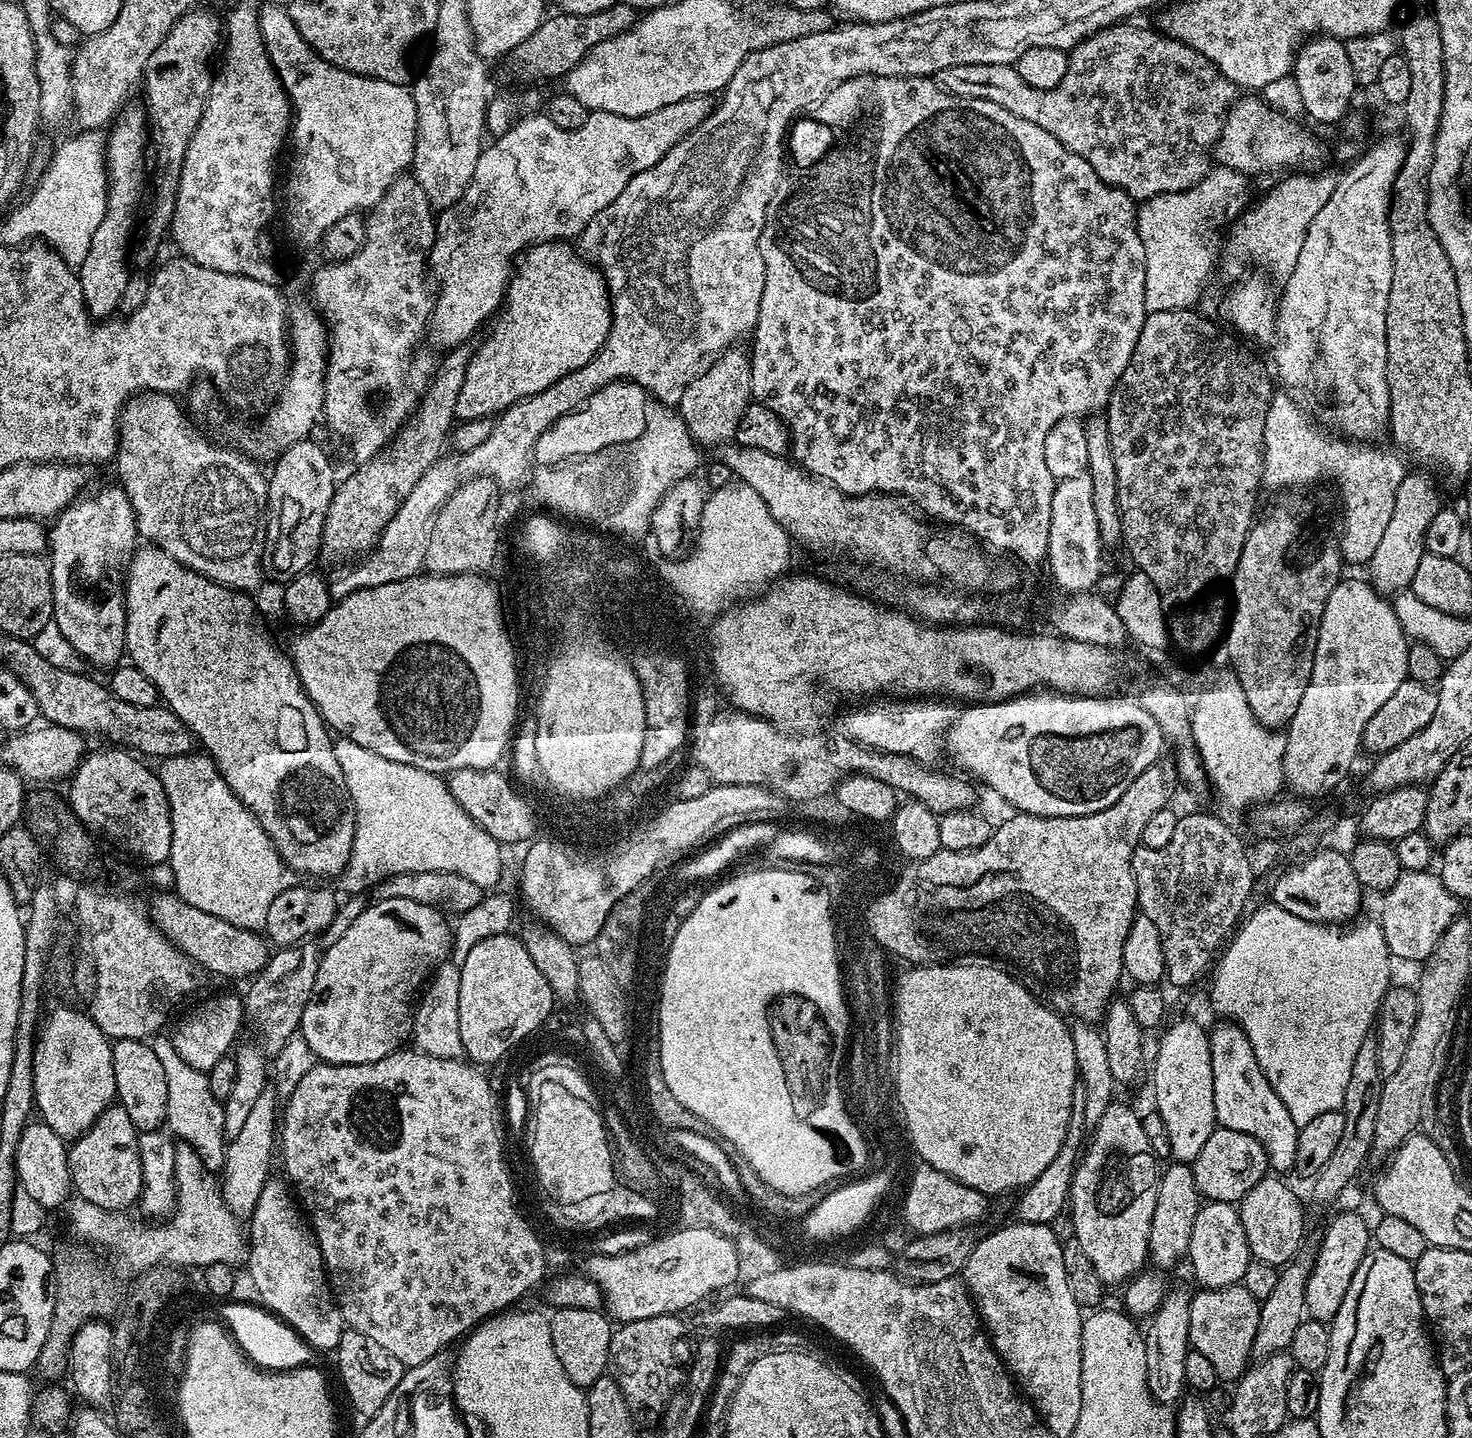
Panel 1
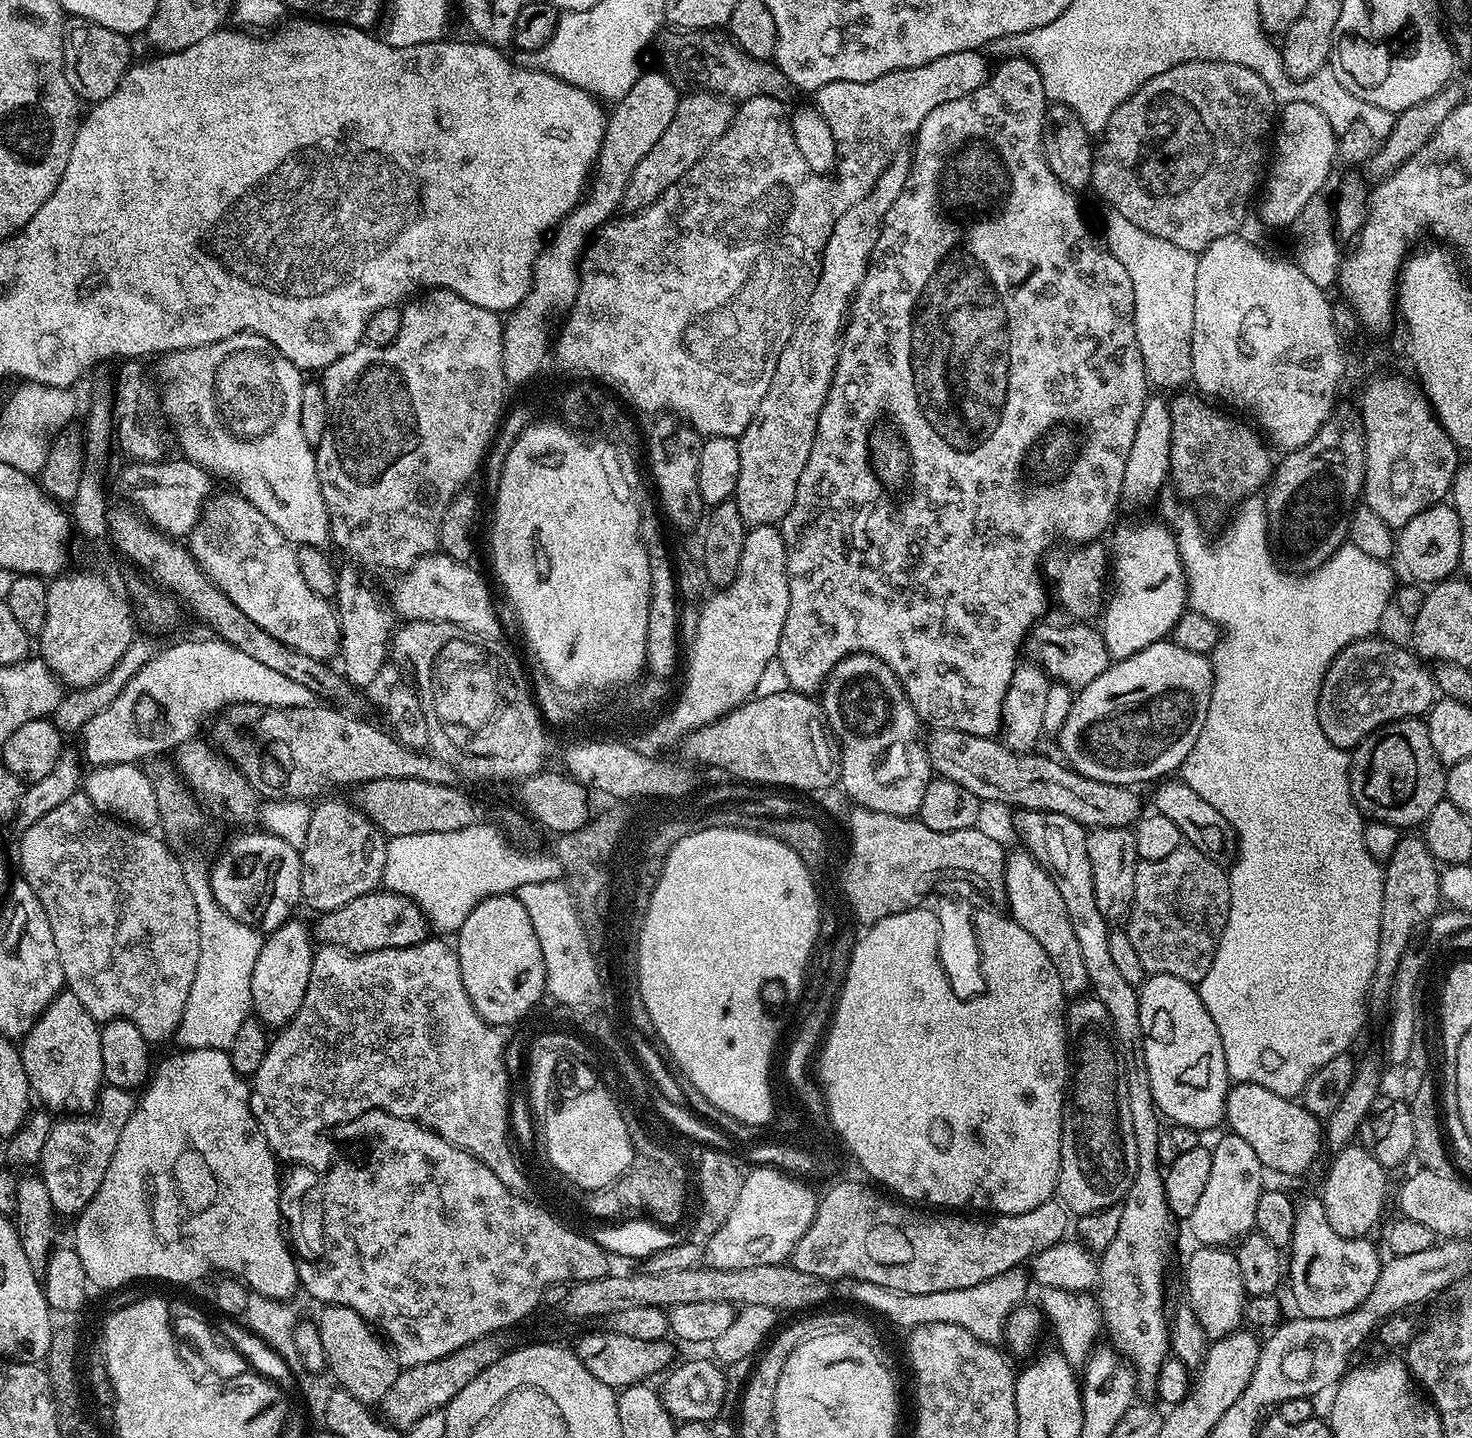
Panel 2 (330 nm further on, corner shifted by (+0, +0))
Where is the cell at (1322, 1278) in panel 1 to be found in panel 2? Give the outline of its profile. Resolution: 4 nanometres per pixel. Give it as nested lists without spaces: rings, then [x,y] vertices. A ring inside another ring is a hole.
[[[1349,1146],[1335,1153],[1328,1177],[1324,1180],[1324,1209],[1330,1226],[1334,1226],[1342,1238],[1355,1240],[1367,1237],[1368,1231],[1380,1220],[1384,1203],[1388,1200],[1388,1176],[1386,1169],[1363,1146]]]

